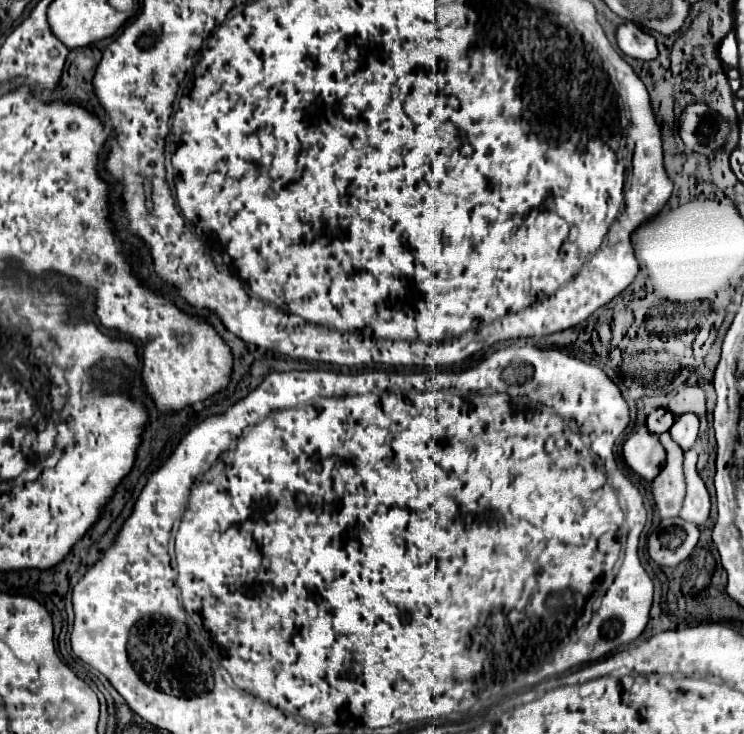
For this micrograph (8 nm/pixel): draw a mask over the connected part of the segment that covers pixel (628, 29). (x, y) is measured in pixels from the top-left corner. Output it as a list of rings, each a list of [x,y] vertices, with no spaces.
[[[624,22],[616,28],[616,40],[626,56],[638,60],[652,60],[658,56],[656,40],[634,22]]]

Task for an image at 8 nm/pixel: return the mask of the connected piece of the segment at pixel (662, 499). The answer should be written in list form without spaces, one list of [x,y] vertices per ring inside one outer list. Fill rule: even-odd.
[[[668,432],[660,434],[660,442],[666,450],[666,464],[662,466],[660,474],[650,482],[650,488],[660,518],[672,518],[678,516],[686,494],[686,484],[682,474],[682,450],[670,438]]]

